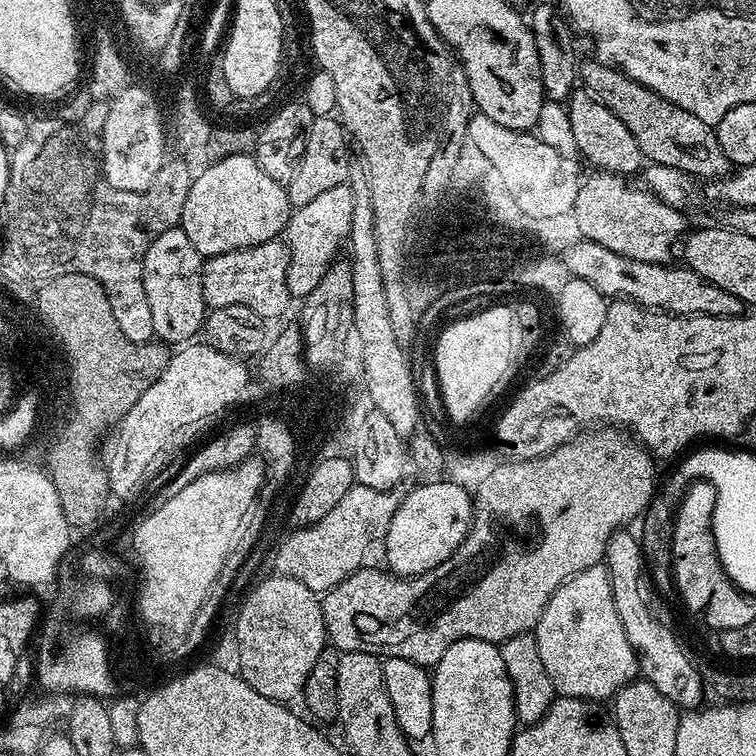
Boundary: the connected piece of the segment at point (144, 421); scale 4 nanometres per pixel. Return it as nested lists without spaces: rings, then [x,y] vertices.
[[[207,342],[196,343],[177,351],[181,352],[161,370],[160,377],[152,380],[150,390],[130,406],[115,429],[116,449],[108,460],[106,456],[108,490],[123,502],[136,500],[132,492],[140,490],[140,484],[159,481],[169,471],[168,463],[183,448],[191,449],[215,416],[237,403],[238,394],[249,380],[250,368],[241,357],[219,352]]]

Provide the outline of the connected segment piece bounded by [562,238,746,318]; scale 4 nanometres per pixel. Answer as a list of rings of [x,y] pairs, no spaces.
[[[581,238],[576,245],[563,253],[563,267],[569,277],[590,282],[603,296],[623,298],[641,304],[643,308],[655,308],[658,312],[671,312],[673,316],[727,316],[745,315],[746,306],[738,294],[730,294],[730,290],[722,290],[722,286],[714,286],[714,282],[706,282],[692,268],[679,266],[672,268],[668,264],[651,264],[626,258],[622,254],[614,254],[614,250],[606,250],[606,246],[598,246],[598,242]]]

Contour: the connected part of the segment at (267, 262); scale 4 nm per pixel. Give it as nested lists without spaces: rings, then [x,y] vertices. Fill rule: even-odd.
[[[283,239],[207,257],[200,273],[204,303],[209,309],[245,304],[255,314],[270,318],[282,315],[288,308],[288,246]]]

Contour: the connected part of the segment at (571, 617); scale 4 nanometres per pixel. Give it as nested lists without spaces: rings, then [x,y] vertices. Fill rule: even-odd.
[[[603,563],[590,566],[568,581],[550,598],[544,607],[542,618],[536,624],[534,635],[538,642],[538,654],[542,654],[542,666],[550,674],[550,682],[560,696],[579,700],[611,701],[616,692],[638,676],[636,651],[632,648],[630,632],[623,628],[622,618],[616,609],[611,575]]]

